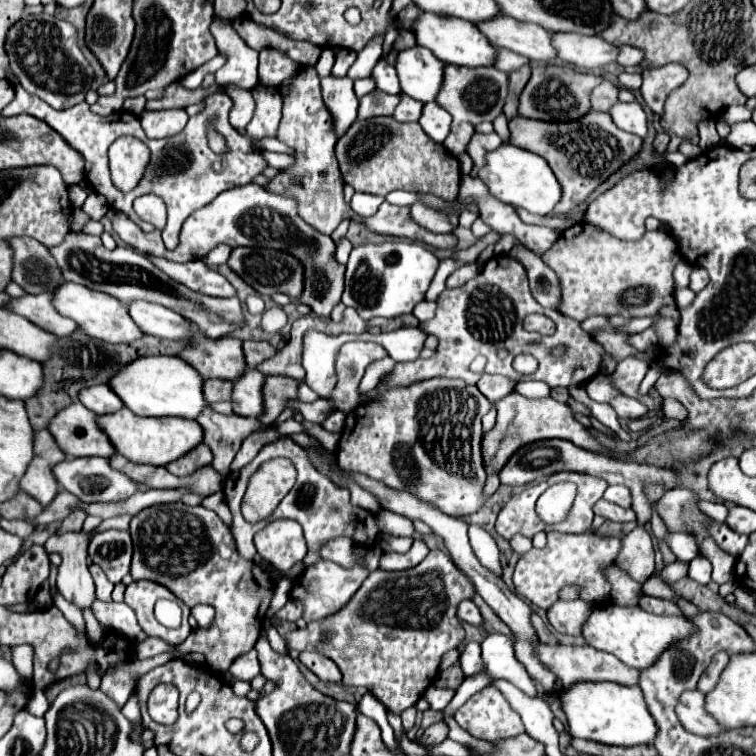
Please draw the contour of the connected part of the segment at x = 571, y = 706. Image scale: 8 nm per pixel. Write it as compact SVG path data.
M583 683L575 685L569 691L559 695L563 703L563 711L569 721L569 735L591 739L605 745L621 745L621 747L635 747L635 745L653 745L657 737L657 723L647 709L643 691L635 687L625 687L617 683Z

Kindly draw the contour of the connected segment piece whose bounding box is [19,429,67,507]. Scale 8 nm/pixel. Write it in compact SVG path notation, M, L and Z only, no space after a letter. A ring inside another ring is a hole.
M41 429L41 433L35 437L35 457L19 486L31 497L35 497L43 507L47 507L59 491L59 483L53 475L53 465L65 459L67 455L59 449L53 435L47 429Z

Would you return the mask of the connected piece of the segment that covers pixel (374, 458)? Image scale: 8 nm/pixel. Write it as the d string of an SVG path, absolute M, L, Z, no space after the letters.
M437 377L405 389L393 389L383 393L381 401L357 405L347 415L337 447L339 465L341 469L365 473L367 477L385 483L389 489L407 491L421 501L433 503L445 515L459 517L477 513L489 499L483 493L487 473L481 461L481 419L489 409L489 399L475 385L467 385L461 379Z

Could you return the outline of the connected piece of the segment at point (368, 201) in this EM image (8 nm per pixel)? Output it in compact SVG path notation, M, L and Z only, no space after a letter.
M355 193L351 199L351 209L361 217L371 217L377 213L379 205L385 201L385 197L367 195L367 193Z

